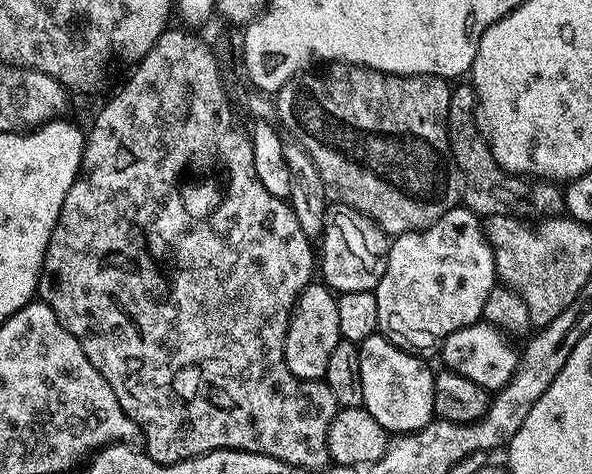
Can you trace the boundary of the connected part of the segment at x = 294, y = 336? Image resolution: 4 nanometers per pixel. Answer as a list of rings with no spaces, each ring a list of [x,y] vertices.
[[[310,283],[296,298],[292,313],[288,316],[288,330],[284,339],[284,362],[298,379],[319,381],[326,375],[330,354],[338,347],[341,335],[338,331],[337,294],[323,283]]]

